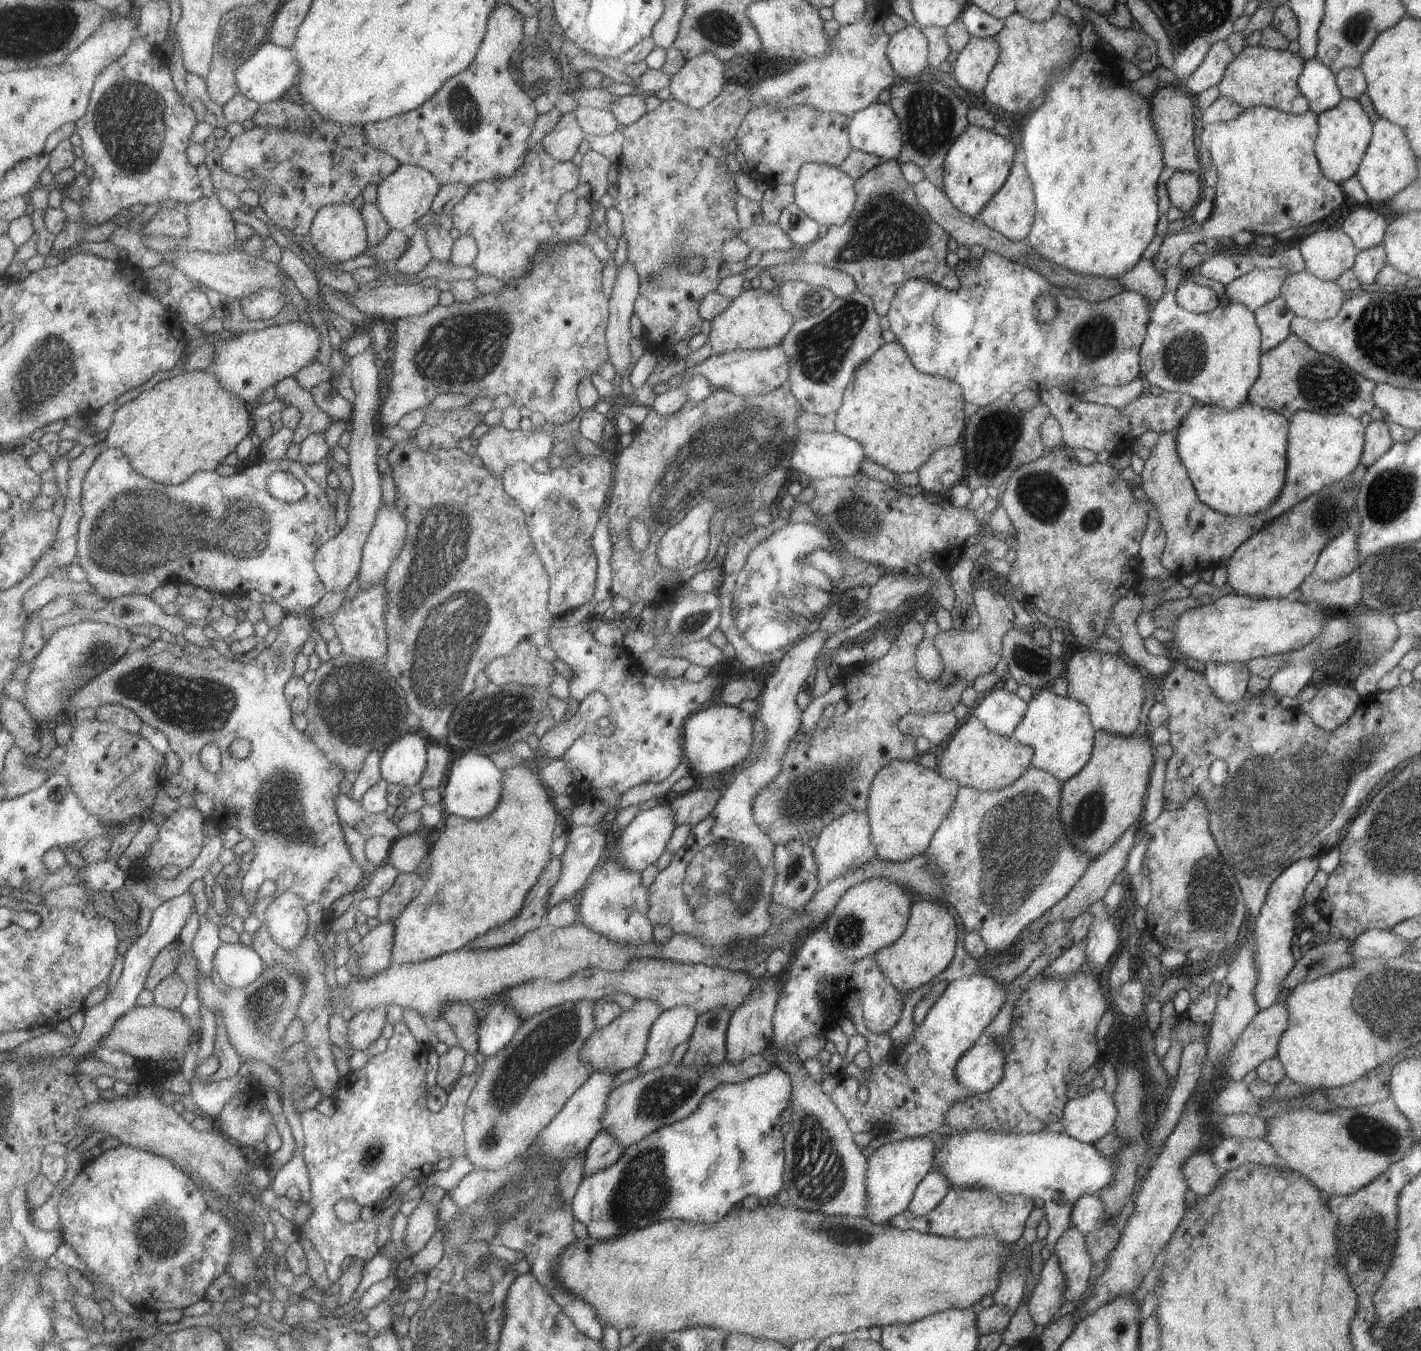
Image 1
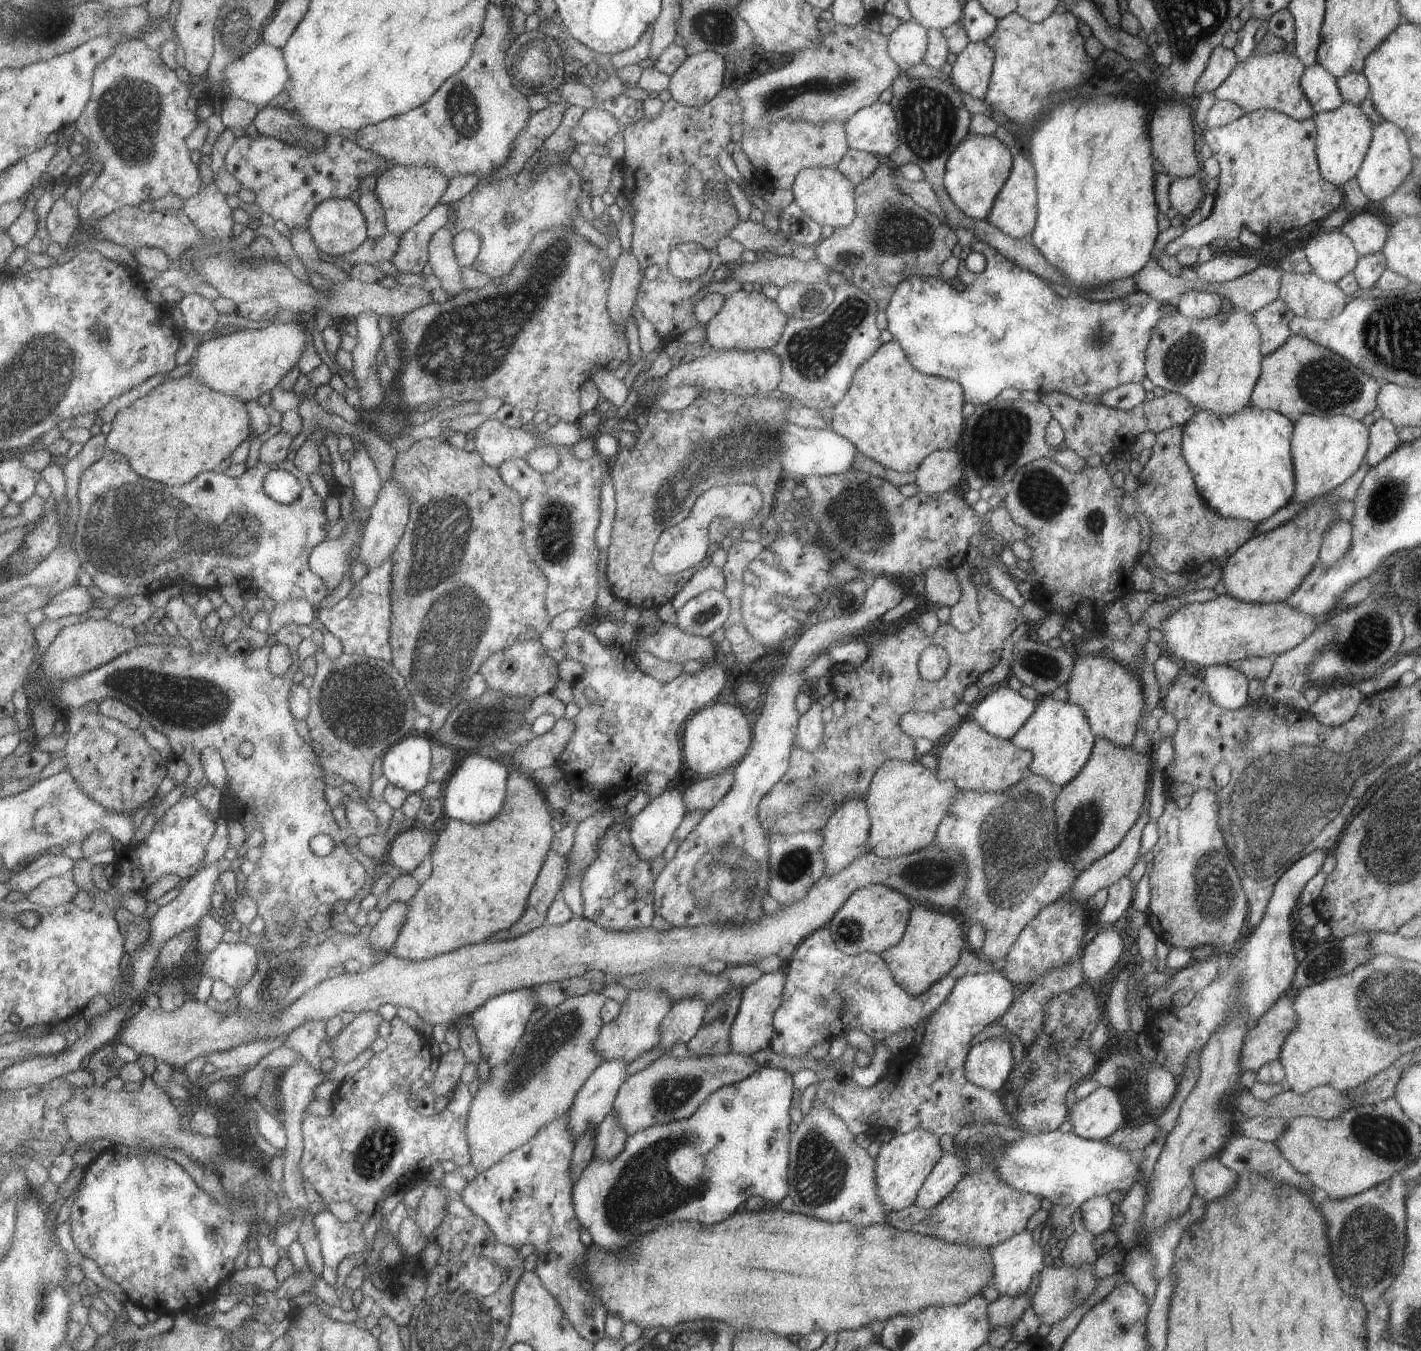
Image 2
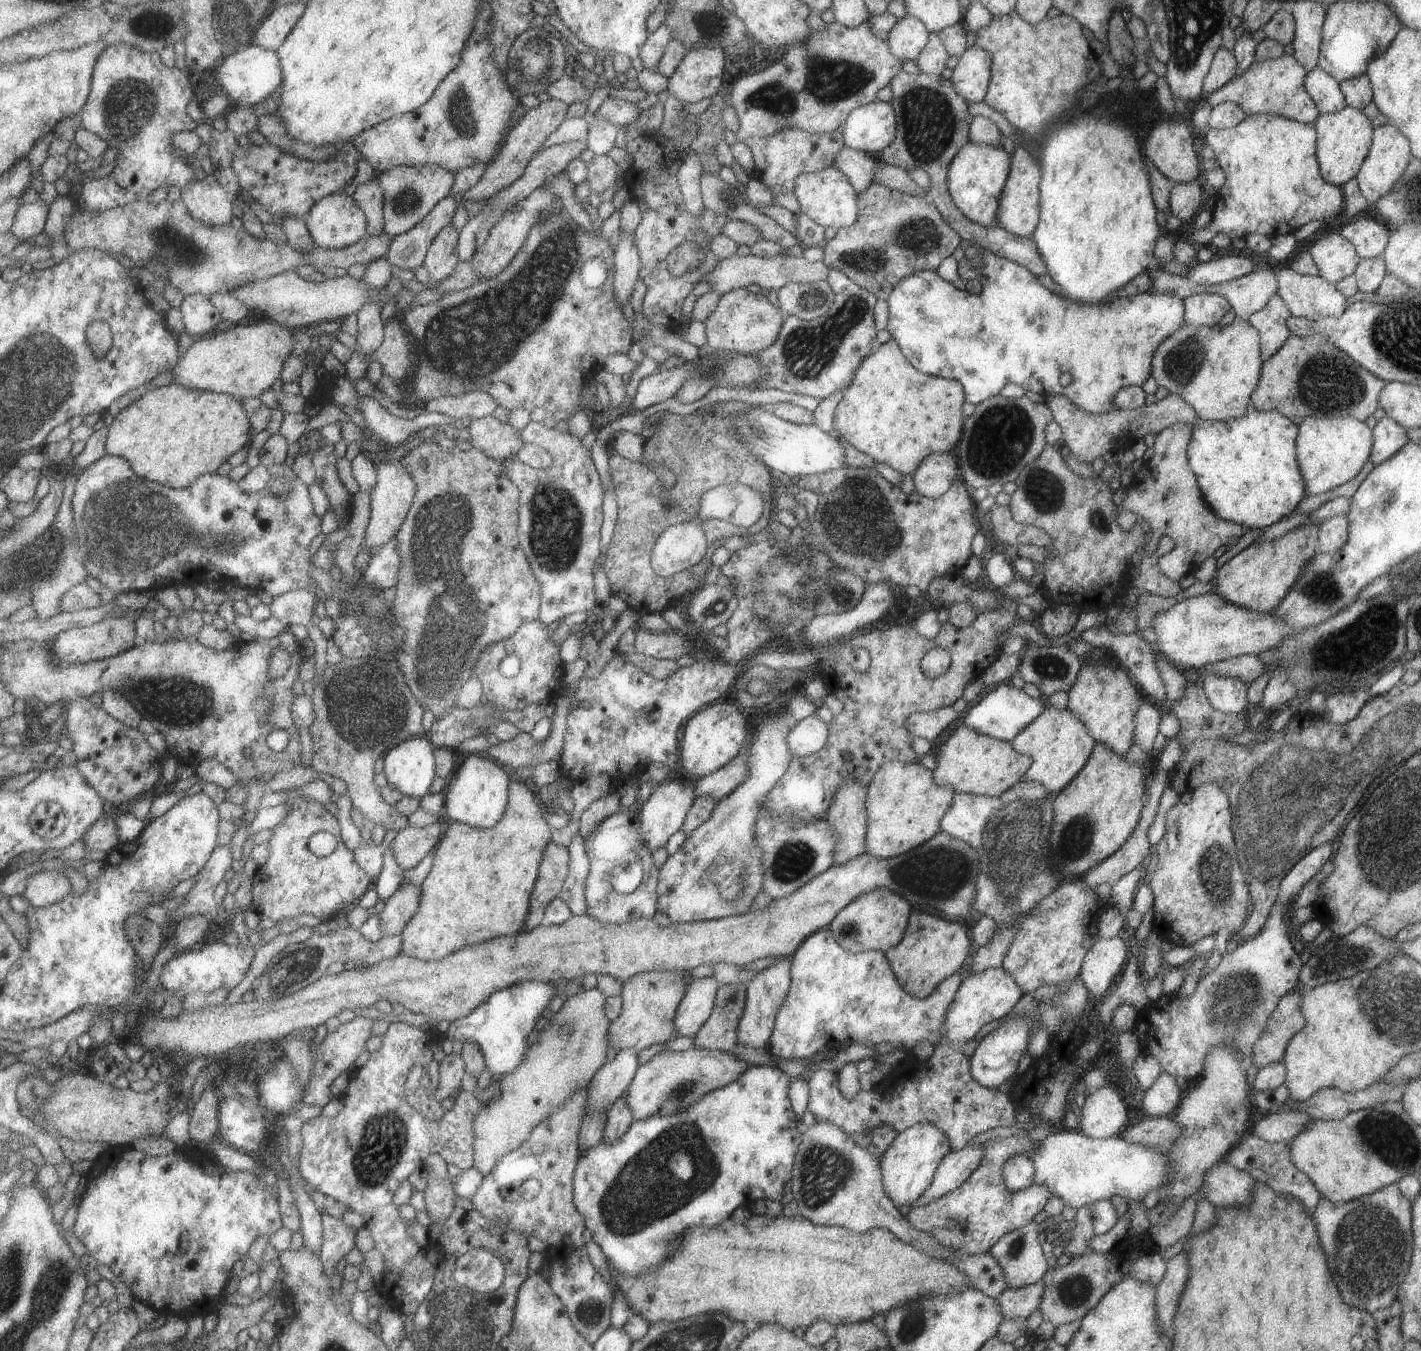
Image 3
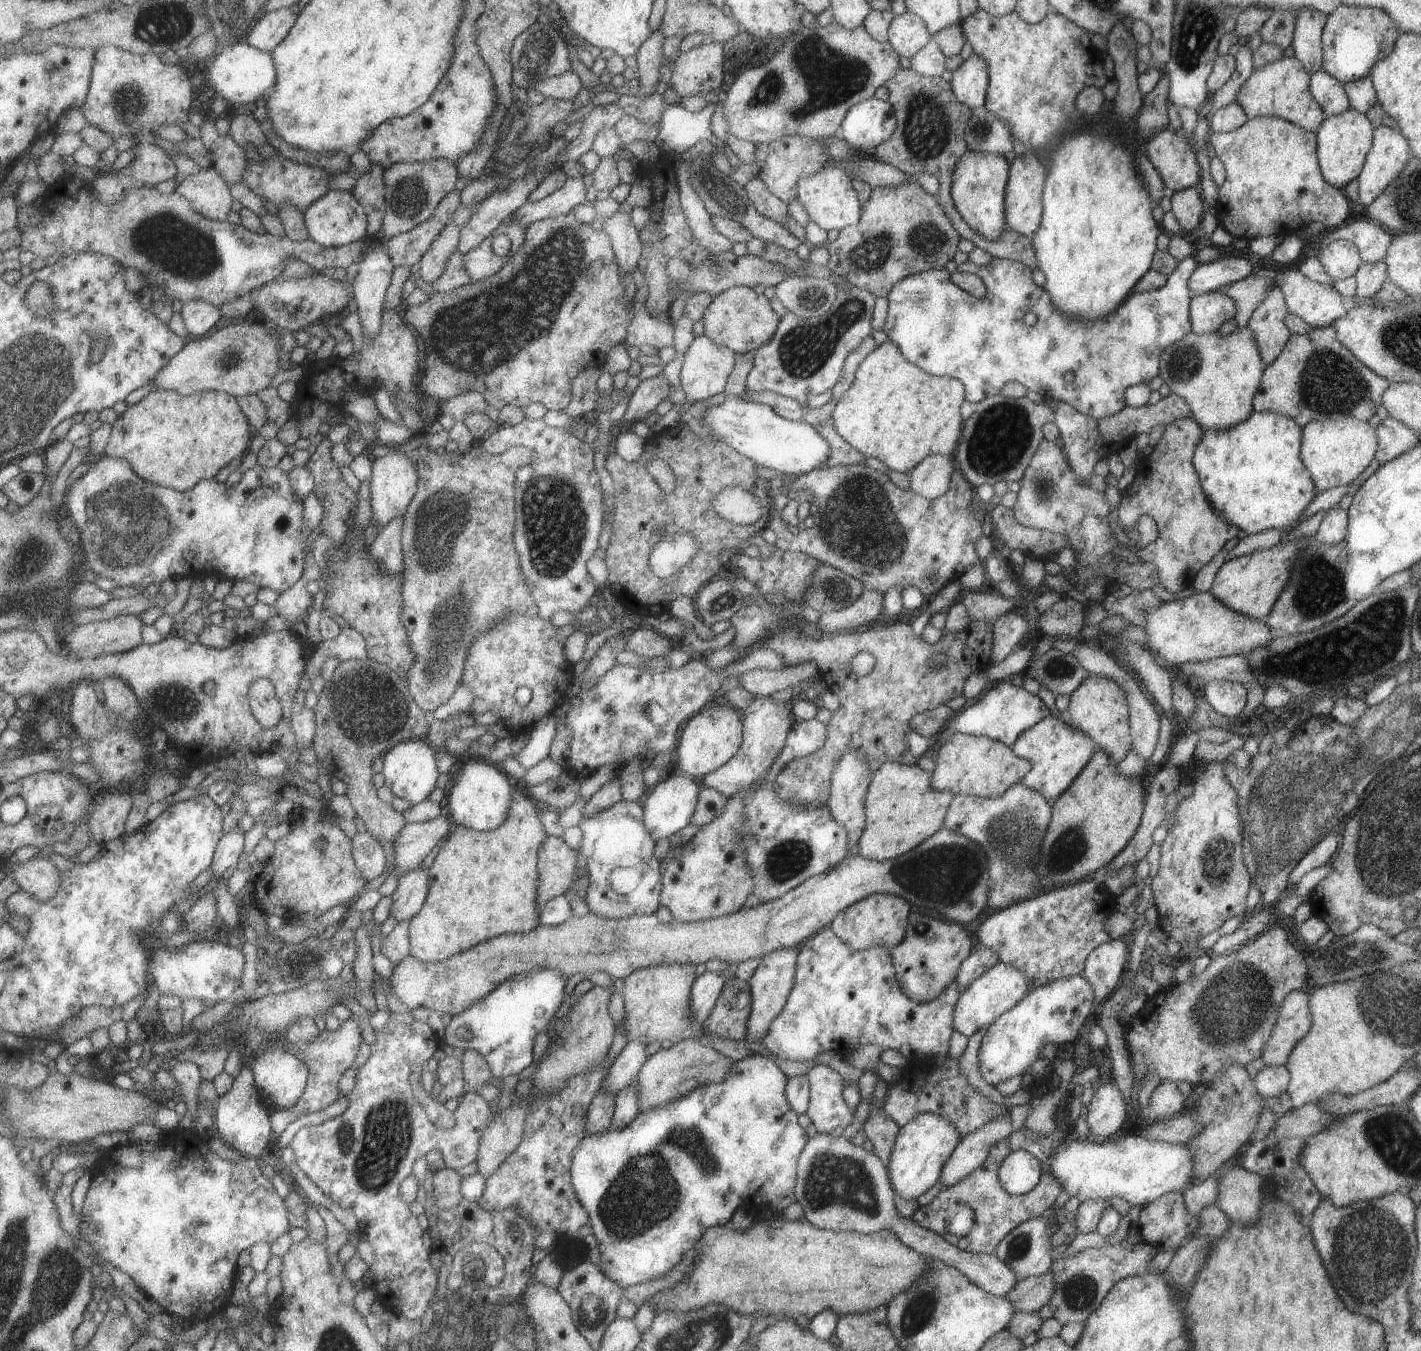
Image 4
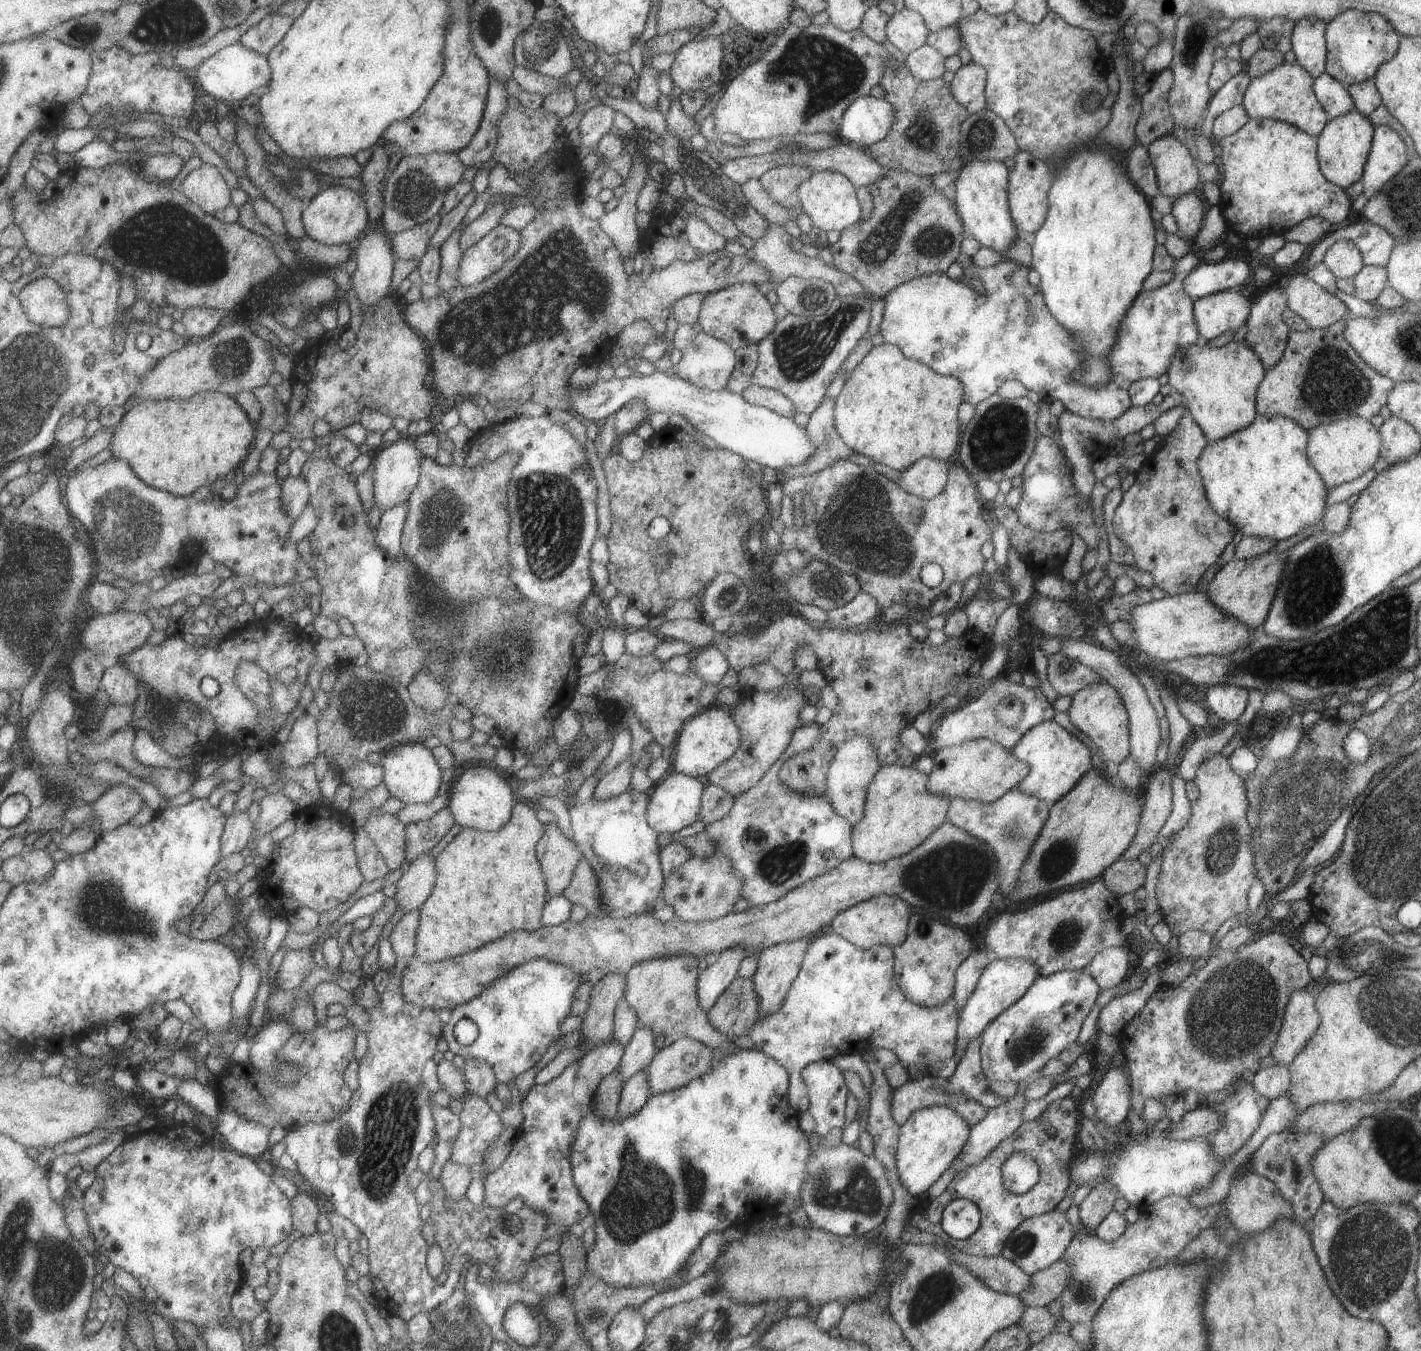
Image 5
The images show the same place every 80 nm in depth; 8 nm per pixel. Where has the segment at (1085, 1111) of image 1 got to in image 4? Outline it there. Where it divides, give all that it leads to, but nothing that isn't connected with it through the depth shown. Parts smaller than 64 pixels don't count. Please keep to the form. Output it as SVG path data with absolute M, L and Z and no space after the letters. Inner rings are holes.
M1113 1080L1094 1088L1089 1104L1086 1104L1085 1120L1090 1137L1105 1139L1117 1132L1125 1122L1129 1106Z

